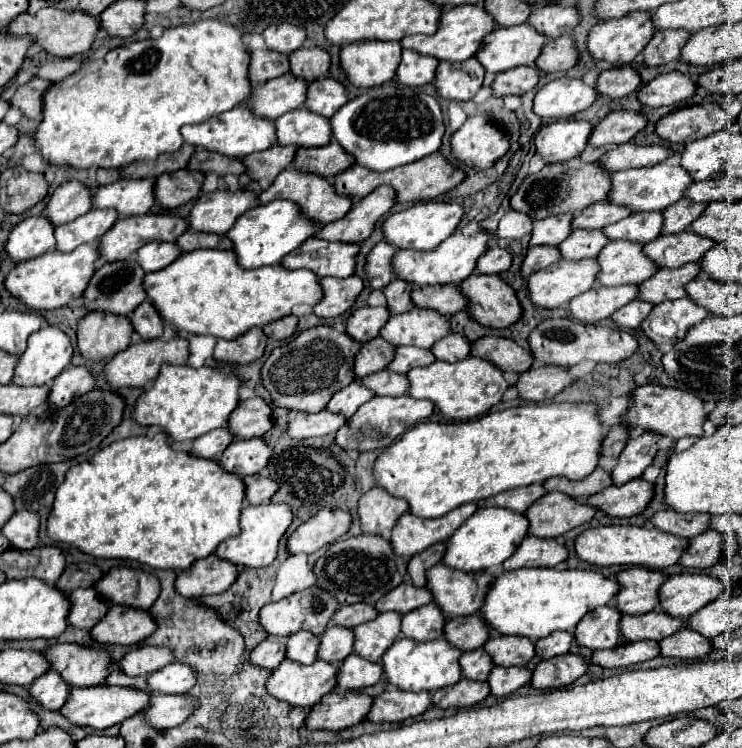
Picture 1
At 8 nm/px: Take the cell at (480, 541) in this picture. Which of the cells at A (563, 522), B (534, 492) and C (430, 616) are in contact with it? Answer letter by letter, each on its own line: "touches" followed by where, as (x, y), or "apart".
A: touches (529, 522)
B: touches (502, 507)
C: apart

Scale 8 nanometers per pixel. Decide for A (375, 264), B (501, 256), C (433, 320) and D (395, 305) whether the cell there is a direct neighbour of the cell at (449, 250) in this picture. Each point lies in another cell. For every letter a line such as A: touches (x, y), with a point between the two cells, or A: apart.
A: touches (392, 264)
B: touches (482, 253)
C: apart
D: touches (405, 281)

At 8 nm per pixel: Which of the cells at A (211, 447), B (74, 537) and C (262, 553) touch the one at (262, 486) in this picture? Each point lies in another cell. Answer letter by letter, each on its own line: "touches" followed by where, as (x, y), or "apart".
A: apart
B: touches (245, 490)
C: touches (257, 504)

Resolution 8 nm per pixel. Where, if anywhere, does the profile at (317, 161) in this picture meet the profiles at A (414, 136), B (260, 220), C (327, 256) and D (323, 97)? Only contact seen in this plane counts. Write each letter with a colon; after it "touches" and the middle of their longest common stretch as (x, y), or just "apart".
A: touches (345, 149)
B: apart
C: apart
D: apart

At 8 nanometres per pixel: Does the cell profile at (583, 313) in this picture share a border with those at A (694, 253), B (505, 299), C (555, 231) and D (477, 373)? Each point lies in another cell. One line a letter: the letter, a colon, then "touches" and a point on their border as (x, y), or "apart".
A: apart
B: apart
C: apart
D: apart

